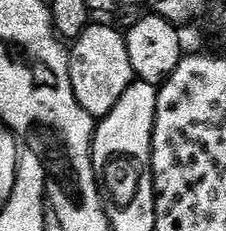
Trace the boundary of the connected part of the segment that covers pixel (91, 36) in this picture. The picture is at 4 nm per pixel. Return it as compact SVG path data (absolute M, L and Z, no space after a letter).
M93 22L70 47L68 64L74 97L78 97L78 105L82 105L82 109L86 109L86 113L90 113L97 121L112 112L114 105L122 101L122 93L126 93L126 89L134 81L124 36L123 30L115 31L104 23Z

